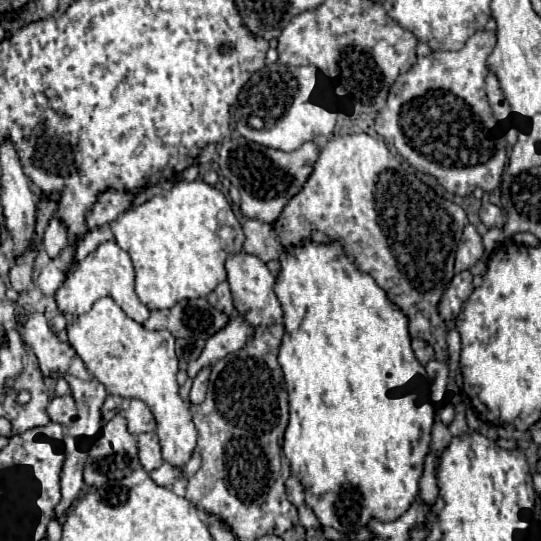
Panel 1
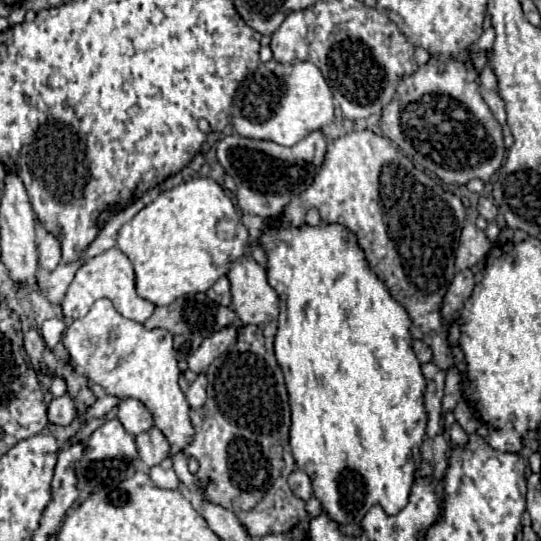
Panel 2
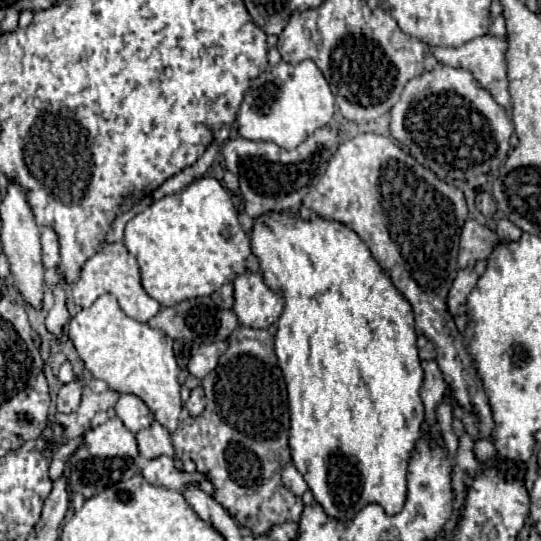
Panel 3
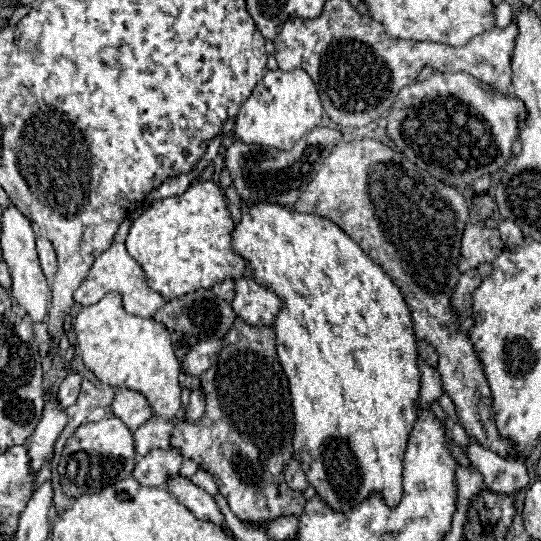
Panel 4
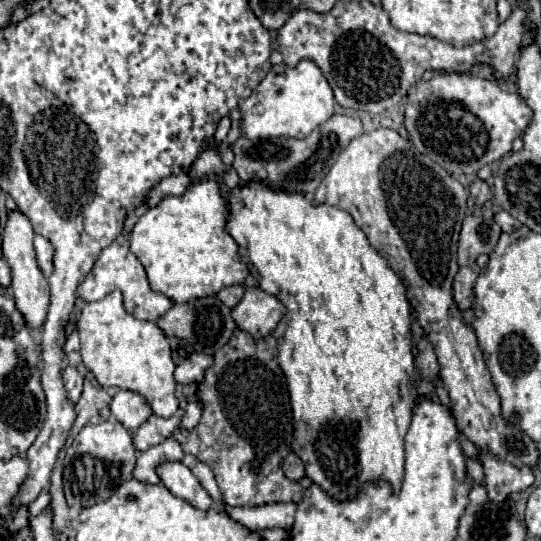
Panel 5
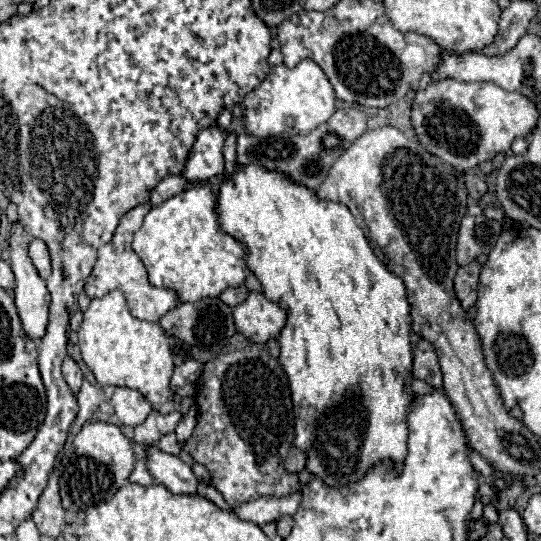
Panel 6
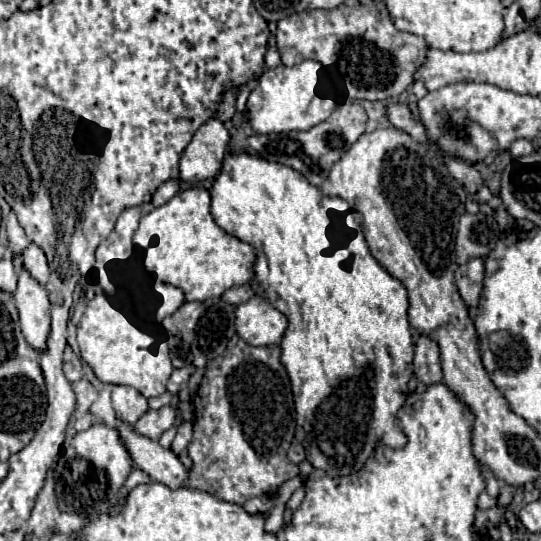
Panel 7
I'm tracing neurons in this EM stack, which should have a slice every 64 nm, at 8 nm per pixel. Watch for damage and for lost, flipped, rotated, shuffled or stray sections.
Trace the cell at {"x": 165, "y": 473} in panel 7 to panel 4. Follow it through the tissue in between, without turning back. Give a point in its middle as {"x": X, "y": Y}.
{"x": 202, "y": 506}

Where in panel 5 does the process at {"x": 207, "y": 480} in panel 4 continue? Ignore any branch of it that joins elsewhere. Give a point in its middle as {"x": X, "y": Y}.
{"x": 206, "y": 477}

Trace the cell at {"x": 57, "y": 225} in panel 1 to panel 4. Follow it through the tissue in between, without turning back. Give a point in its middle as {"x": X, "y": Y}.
{"x": 48, "y": 259}

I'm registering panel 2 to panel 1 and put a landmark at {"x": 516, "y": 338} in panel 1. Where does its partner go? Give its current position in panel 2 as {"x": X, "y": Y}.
{"x": 514, "y": 339}

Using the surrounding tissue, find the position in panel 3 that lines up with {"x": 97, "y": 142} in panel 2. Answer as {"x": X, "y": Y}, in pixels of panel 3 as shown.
{"x": 97, "y": 141}

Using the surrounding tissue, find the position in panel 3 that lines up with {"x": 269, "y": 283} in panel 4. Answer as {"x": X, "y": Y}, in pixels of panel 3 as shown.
{"x": 273, "y": 285}

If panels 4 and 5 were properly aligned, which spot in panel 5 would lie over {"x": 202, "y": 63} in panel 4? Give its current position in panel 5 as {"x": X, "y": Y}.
{"x": 199, "y": 61}

